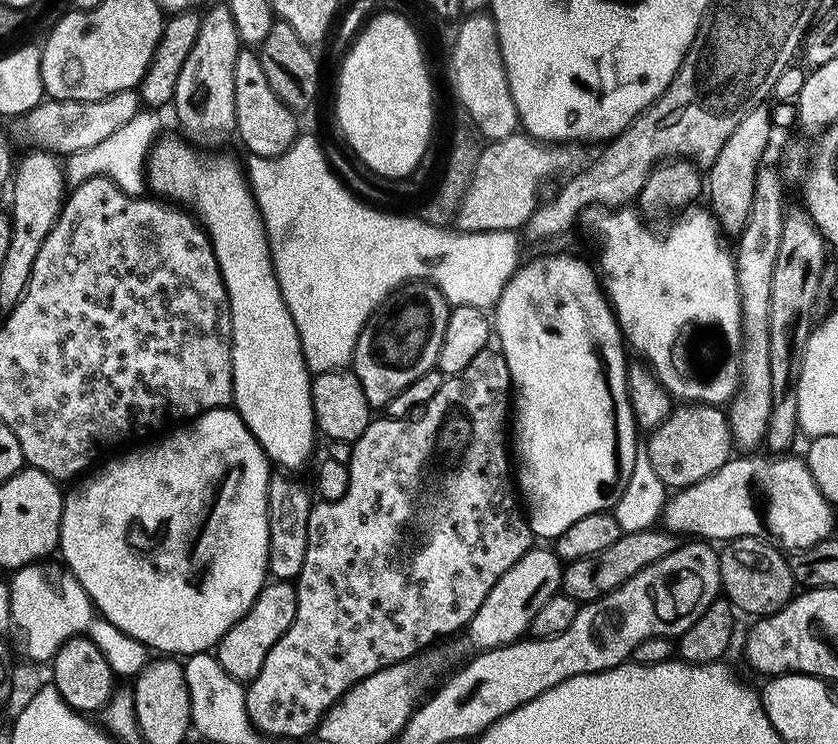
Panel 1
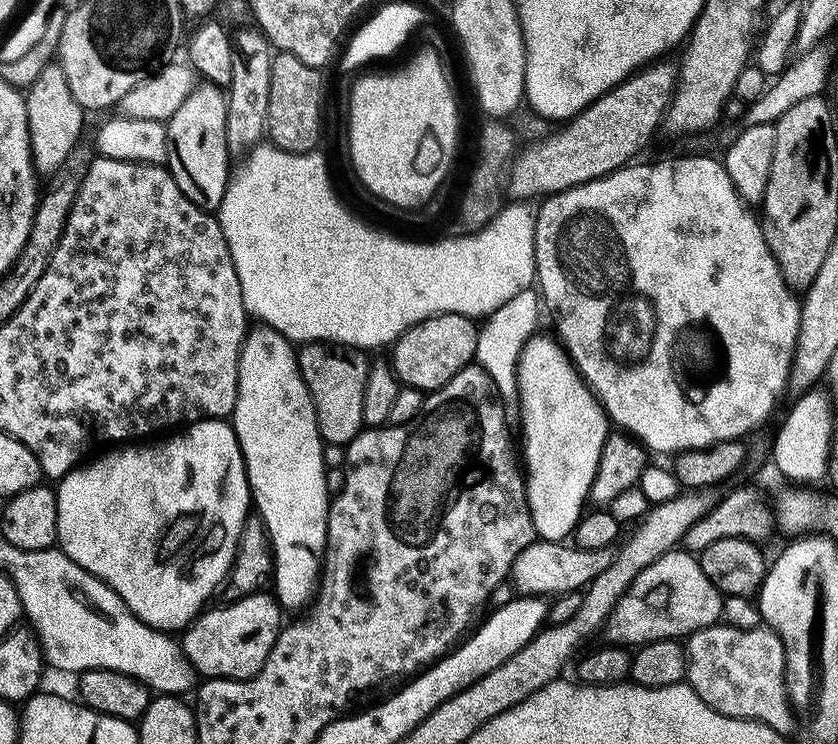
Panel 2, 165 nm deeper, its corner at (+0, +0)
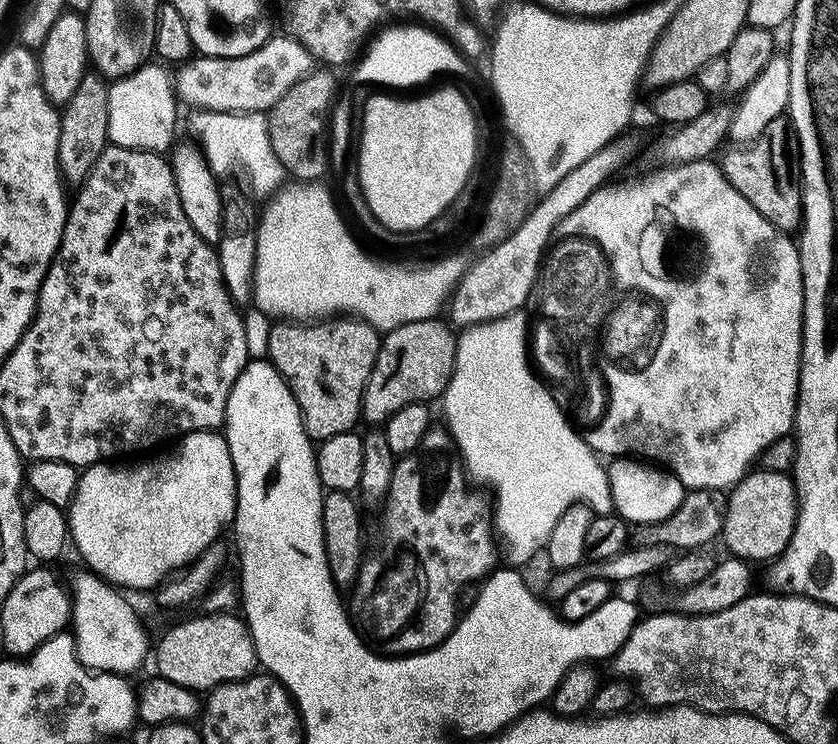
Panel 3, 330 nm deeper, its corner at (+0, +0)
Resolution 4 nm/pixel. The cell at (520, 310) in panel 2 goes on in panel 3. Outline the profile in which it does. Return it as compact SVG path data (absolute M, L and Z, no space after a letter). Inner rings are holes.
M523 311L511 312L497 320L465 327L456 341L454 374L442 397L443 423L465 473L473 481L476 479L492 488L496 495L494 528L502 541L503 551L504 548L508 551L512 559L509 561L516 566L524 566L539 548L541 551L547 545L550 530L554 530L558 518L562 518L570 506L586 504L596 514L613 511L608 474L601 457L593 452L583 435L579 436L568 425L559 402L544 389L545 381L530 363L530 326L528 330L524 315Z

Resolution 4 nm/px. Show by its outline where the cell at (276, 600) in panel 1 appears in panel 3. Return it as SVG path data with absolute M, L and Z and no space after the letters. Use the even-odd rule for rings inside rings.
M208 612L206 616L184 620L168 629L154 648L157 673L195 692L208 692L220 684L251 675L258 666L256 647L248 625L234 614Z

